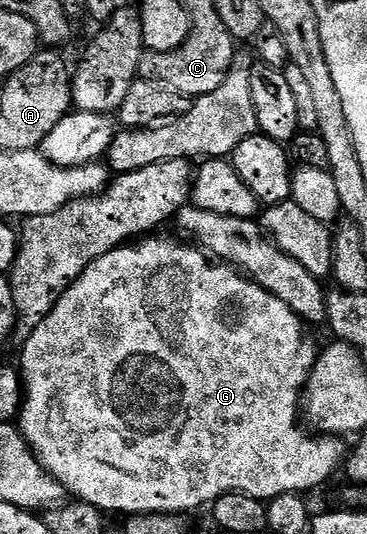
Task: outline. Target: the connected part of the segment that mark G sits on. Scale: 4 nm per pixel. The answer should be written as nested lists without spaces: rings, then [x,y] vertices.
[[[160,236],[141,237],[131,244],[119,246],[117,250],[106,252],[106,256],[94,260],[94,264],[87,266],[82,272],[82,276],[78,276],[78,280],[74,280],[67,292],[57,300],[52,311],[42,320],[42,324],[38,324],[38,328],[34,328],[34,332],[30,337],[23,339],[22,346],[24,346],[24,351],[20,354],[20,362],[18,361],[18,369],[22,375],[22,405],[18,413],[18,429],[21,437],[24,438],[29,449],[32,450],[33,457],[40,462],[40,466],[44,471],[54,480],[58,480],[58,484],[63,486],[73,499],[85,502],[91,506],[97,506],[99,510],[105,512],[113,510],[116,514],[124,514],[123,516],[131,516],[133,514],[183,515],[185,513],[184,510],[196,510],[199,506],[204,505],[204,507],[207,507],[224,494],[245,494],[246,496],[254,496],[261,500],[267,500],[277,498],[283,494],[300,494],[301,492],[305,492],[304,490],[312,490],[315,486],[322,485],[335,470],[337,473],[341,469],[346,457],[346,446],[340,443],[343,441],[339,437],[313,436],[303,425],[300,427],[296,423],[296,414],[298,418],[298,407],[302,402],[304,383],[308,380],[308,373],[312,371],[312,363],[315,362],[317,356],[317,351],[315,349],[312,350],[311,344],[304,342],[305,323],[300,321],[300,317],[294,311],[286,308],[286,304],[282,304],[282,300],[278,300],[278,296],[268,294],[259,284],[253,282],[251,278],[244,277],[239,270],[233,270],[227,264],[213,264],[210,261],[209,255],[203,249],[189,244],[179,237],[176,237],[177,239],[156,237]]]

